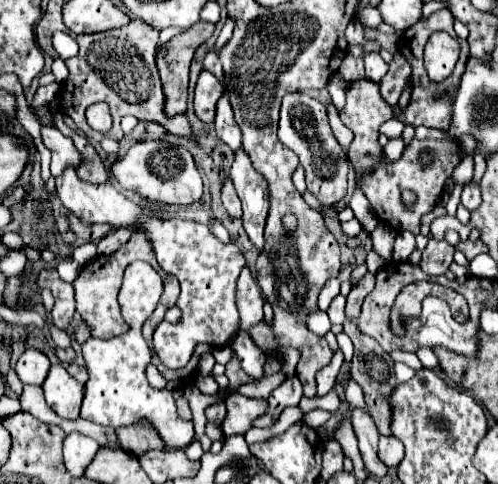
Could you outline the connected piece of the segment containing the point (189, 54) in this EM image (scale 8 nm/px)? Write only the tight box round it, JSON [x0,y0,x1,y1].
[157,21,215,115]

